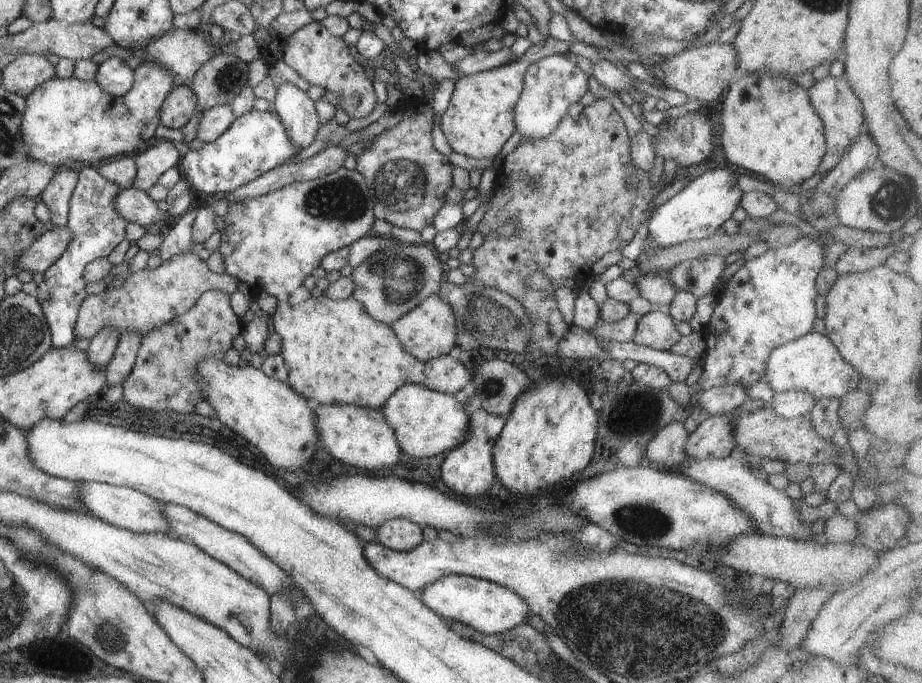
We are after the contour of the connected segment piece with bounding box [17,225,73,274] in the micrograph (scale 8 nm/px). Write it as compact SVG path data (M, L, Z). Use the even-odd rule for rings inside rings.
M67 225L59 226L51 231L47 230L40 238L19 256L17 265L20 272L40 272L43 274L52 266L56 259L59 259L69 242L73 239L73 234Z

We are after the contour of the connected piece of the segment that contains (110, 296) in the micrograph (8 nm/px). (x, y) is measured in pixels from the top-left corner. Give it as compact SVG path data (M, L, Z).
M192 252L178 253L168 260L162 261L162 264L154 270L139 270L122 283L114 284L104 289L100 294L87 295L82 301L76 324L74 325L74 334L76 339L91 339L103 326L115 326L120 334L125 330L136 330L143 336L157 329L159 326L170 322L174 317L188 312L201 294L209 290L219 290L231 295L238 290L239 279L228 273L213 273L208 269L206 262L200 260L197 254Z

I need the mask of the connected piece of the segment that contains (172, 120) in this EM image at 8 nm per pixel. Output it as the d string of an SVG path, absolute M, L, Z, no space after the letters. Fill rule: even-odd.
M186 85L174 86L164 99L159 112L159 122L168 128L182 128L197 107L194 91Z

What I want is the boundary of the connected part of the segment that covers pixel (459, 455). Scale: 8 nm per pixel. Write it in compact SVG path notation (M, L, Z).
M482 408L470 414L468 438L460 446L446 452L446 460L442 464L442 480L448 484L448 488L452 488L460 496L478 496L498 483L493 448L506 421L506 418L486 412Z

